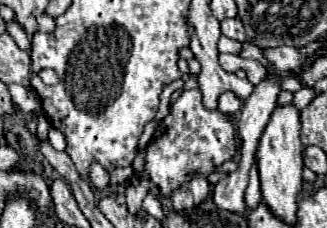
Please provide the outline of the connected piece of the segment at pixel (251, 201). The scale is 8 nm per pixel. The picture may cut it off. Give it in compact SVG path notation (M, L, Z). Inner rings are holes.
M256 160L252 164L252 172L250 172L250 184L245 192L245 202L249 209L255 209L261 202L260 182L258 182L258 168L256 168Z

